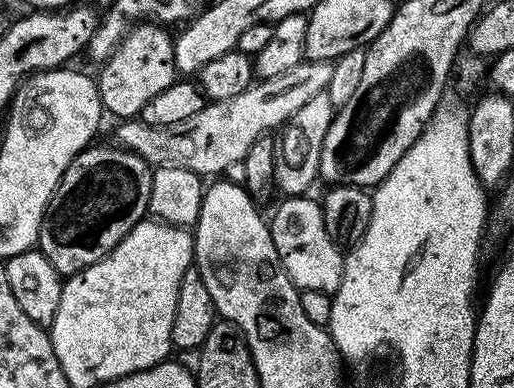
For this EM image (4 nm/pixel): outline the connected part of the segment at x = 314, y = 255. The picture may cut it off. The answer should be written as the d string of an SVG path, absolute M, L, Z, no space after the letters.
M309 195L286 196L285 202L274 211L273 221L271 217L268 226L275 251L279 251L279 259L298 290L310 289L332 295L341 286L345 257L331 235L327 235L320 204L311 198Z

